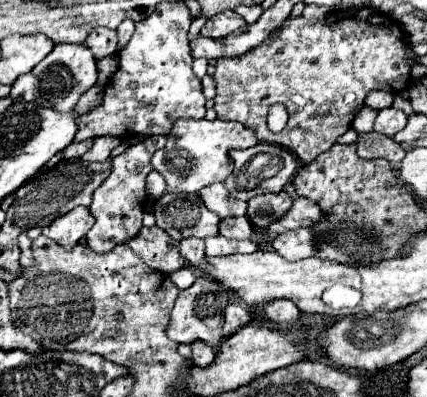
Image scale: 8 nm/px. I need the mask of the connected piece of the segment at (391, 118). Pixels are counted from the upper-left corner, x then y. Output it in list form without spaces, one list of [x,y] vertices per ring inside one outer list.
[[[396,108],[380,110],[376,120],[374,120],[374,130],[380,134],[386,134],[386,136],[394,136],[404,126],[406,126],[406,114],[402,110],[396,110]]]

